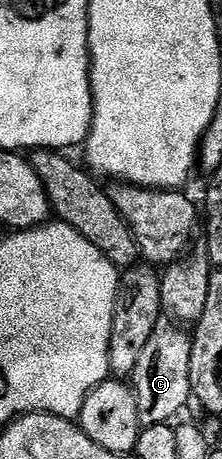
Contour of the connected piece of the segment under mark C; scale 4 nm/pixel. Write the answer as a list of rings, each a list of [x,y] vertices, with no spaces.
[[[161,322],[150,334],[150,342],[142,350],[138,357],[138,366],[134,366],[130,377],[132,393],[138,402],[138,418],[143,426],[166,424],[175,421],[180,411],[187,406],[188,400],[193,399],[192,383],[190,382],[190,354],[192,353],[192,336],[181,325],[175,322]]]

